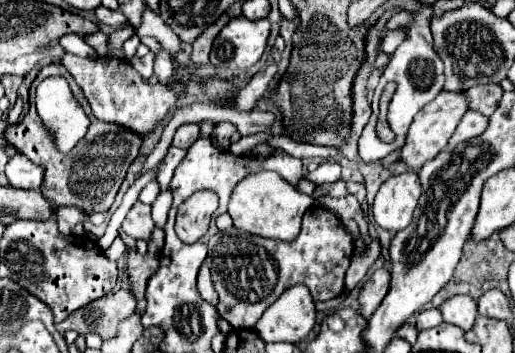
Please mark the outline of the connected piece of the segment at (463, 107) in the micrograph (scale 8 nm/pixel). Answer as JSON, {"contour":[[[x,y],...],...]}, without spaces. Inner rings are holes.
{"contour":[[[441,91],[437,95],[435,101],[431,101],[429,105],[425,105],[413,119],[409,133],[407,133],[407,143],[401,149],[401,161],[405,165],[409,165],[411,169],[423,167],[425,161],[433,159],[439,151],[443,151],[447,147],[449,137],[453,135],[457,123],[461,121],[461,117],[467,113],[467,97],[465,93],[449,93],[449,91]]]}

